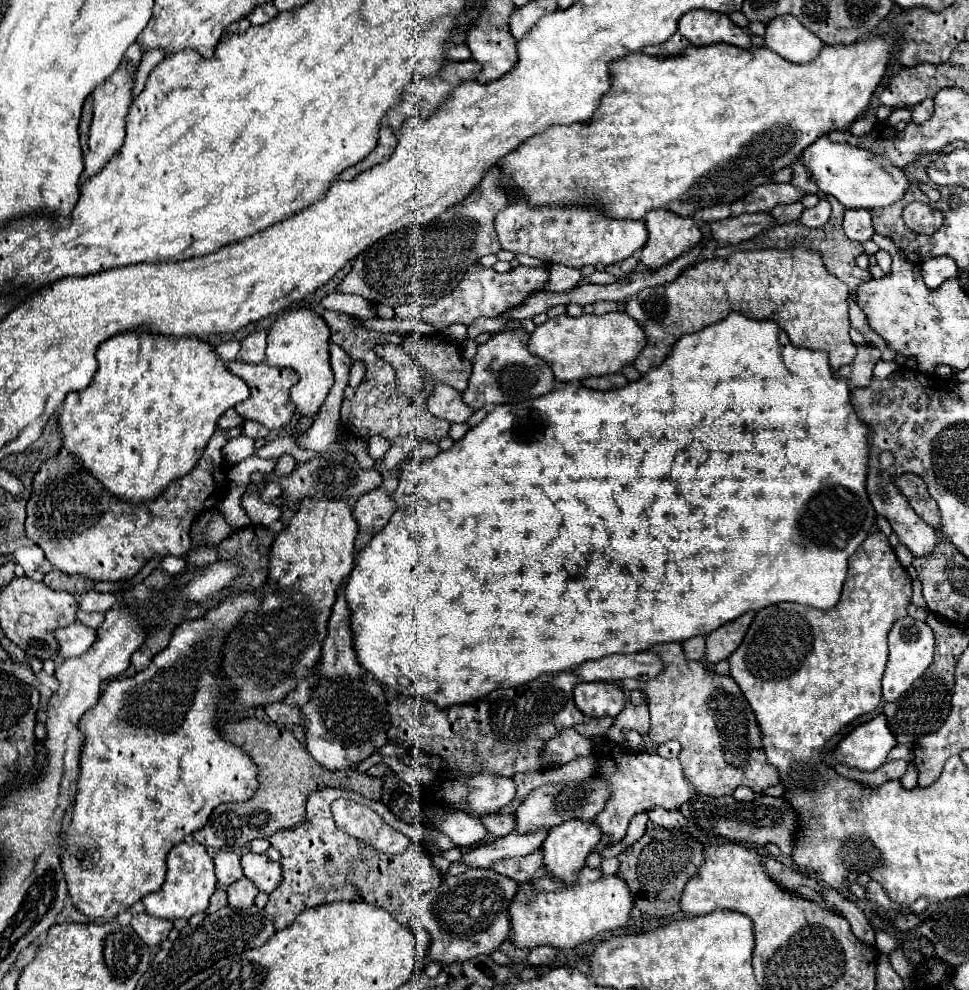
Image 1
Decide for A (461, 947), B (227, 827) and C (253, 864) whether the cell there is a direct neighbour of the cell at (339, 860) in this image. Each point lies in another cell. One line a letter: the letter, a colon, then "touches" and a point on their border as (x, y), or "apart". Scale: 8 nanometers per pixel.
A: touches (429, 890)
B: touches (318, 789)
C: touches (282, 877)

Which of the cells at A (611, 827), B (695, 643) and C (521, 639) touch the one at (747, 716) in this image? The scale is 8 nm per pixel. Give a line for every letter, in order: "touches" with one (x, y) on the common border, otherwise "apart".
A: touches (685, 776)
B: touches (687, 656)
C: touches (665, 642)

